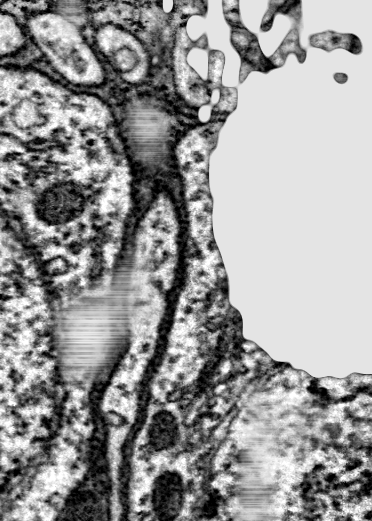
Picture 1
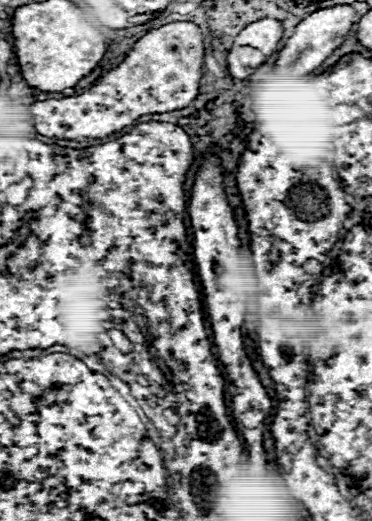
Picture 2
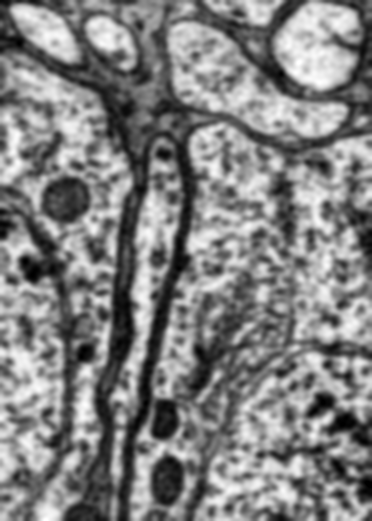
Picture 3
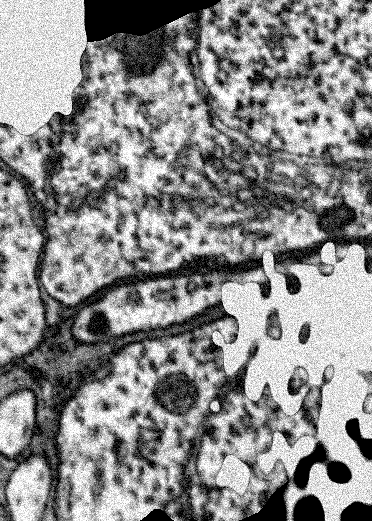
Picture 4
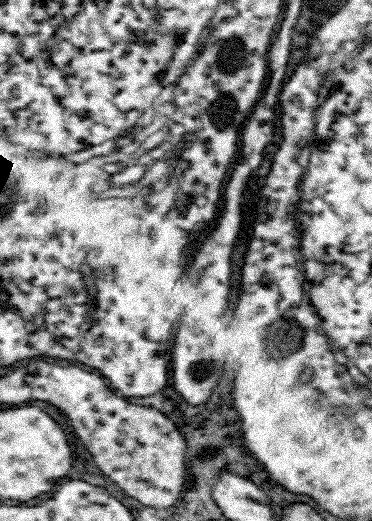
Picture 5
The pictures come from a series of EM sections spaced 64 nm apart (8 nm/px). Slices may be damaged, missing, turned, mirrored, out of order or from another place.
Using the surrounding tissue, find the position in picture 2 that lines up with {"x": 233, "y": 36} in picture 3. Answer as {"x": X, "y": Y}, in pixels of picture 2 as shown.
{"x": 138, "y": 36}

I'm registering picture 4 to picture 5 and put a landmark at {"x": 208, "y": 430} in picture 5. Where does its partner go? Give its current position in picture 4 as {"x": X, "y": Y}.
{"x": 57, "y": 363}

